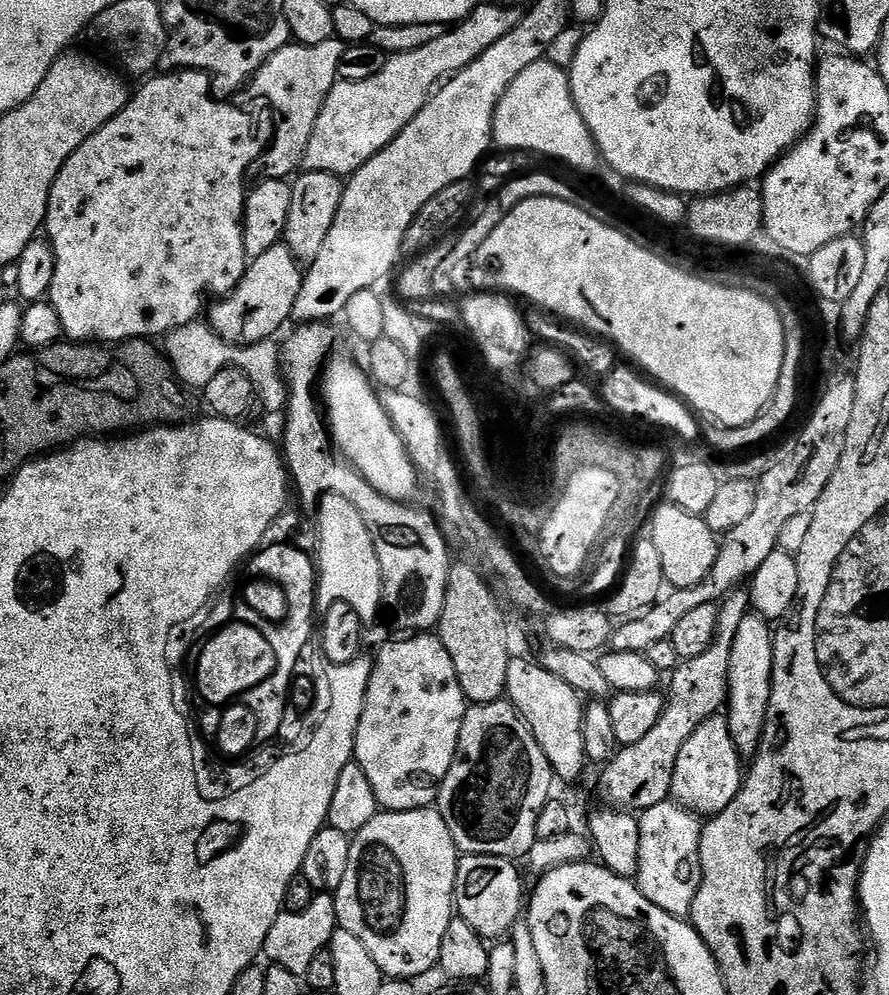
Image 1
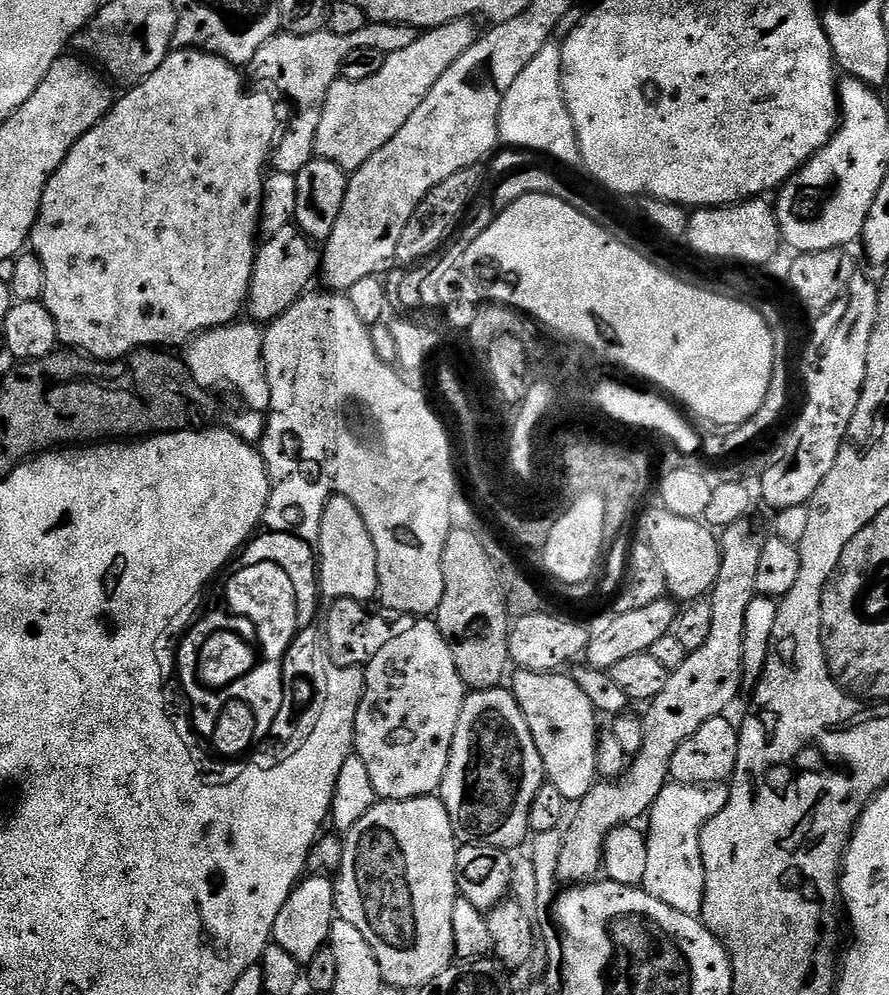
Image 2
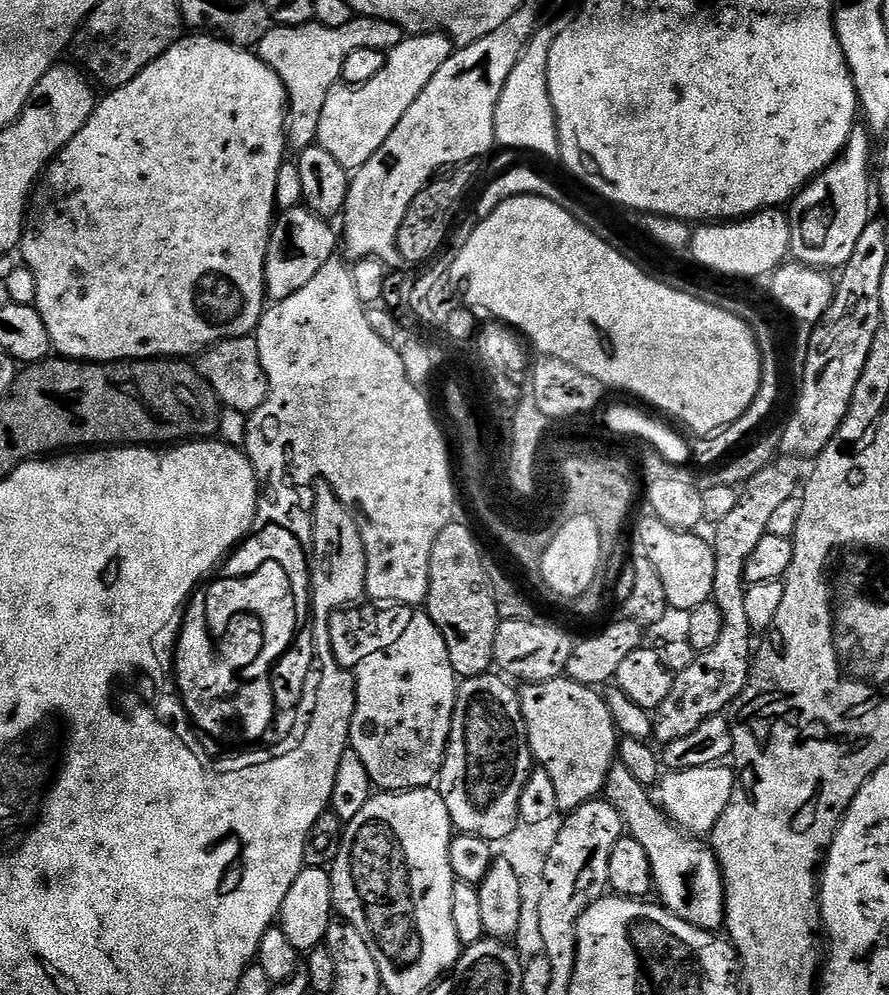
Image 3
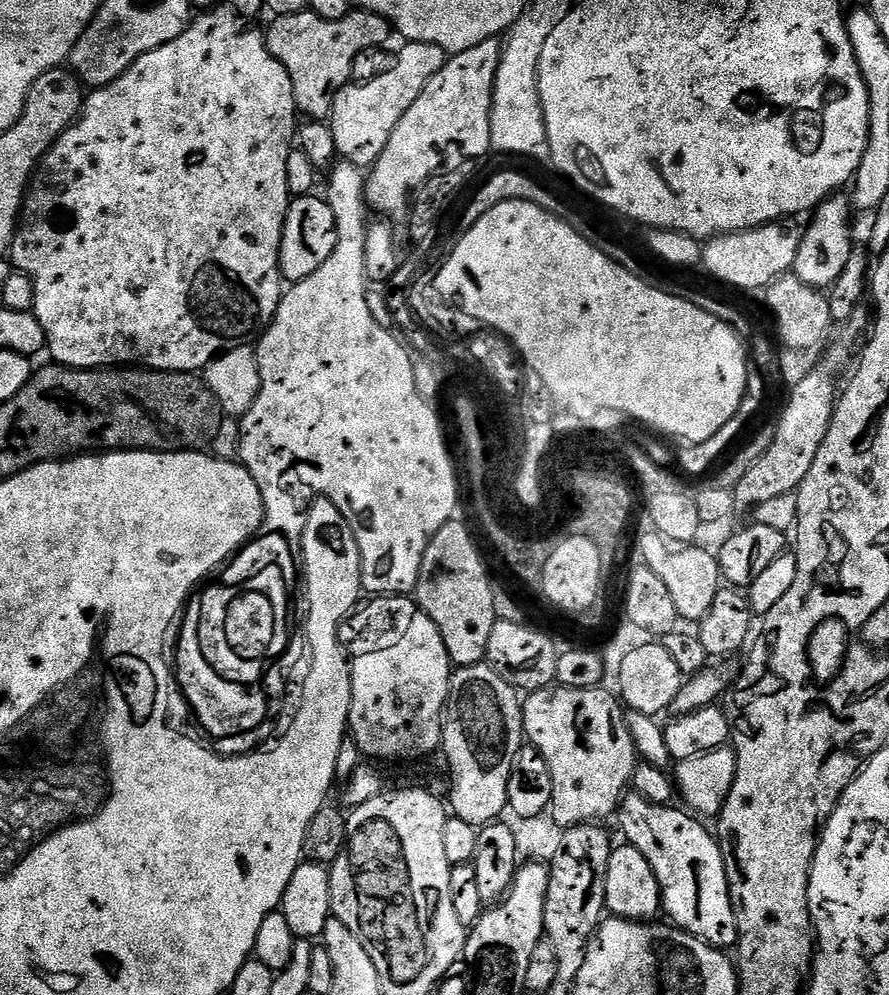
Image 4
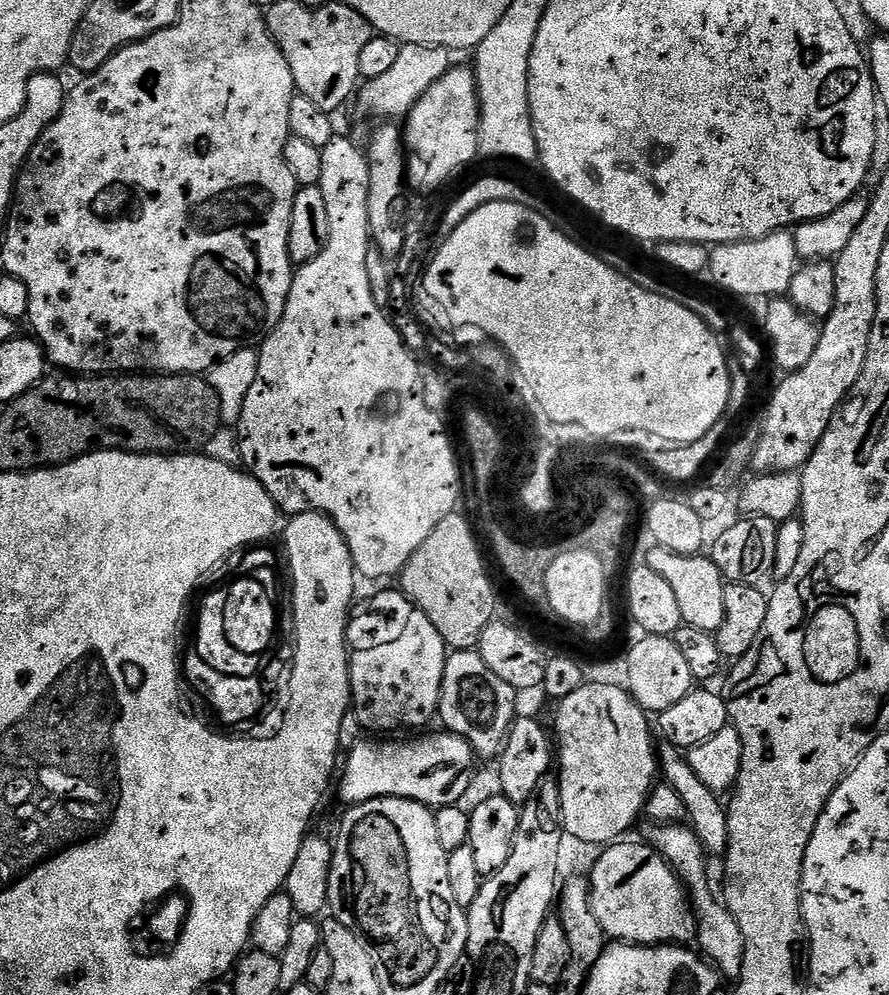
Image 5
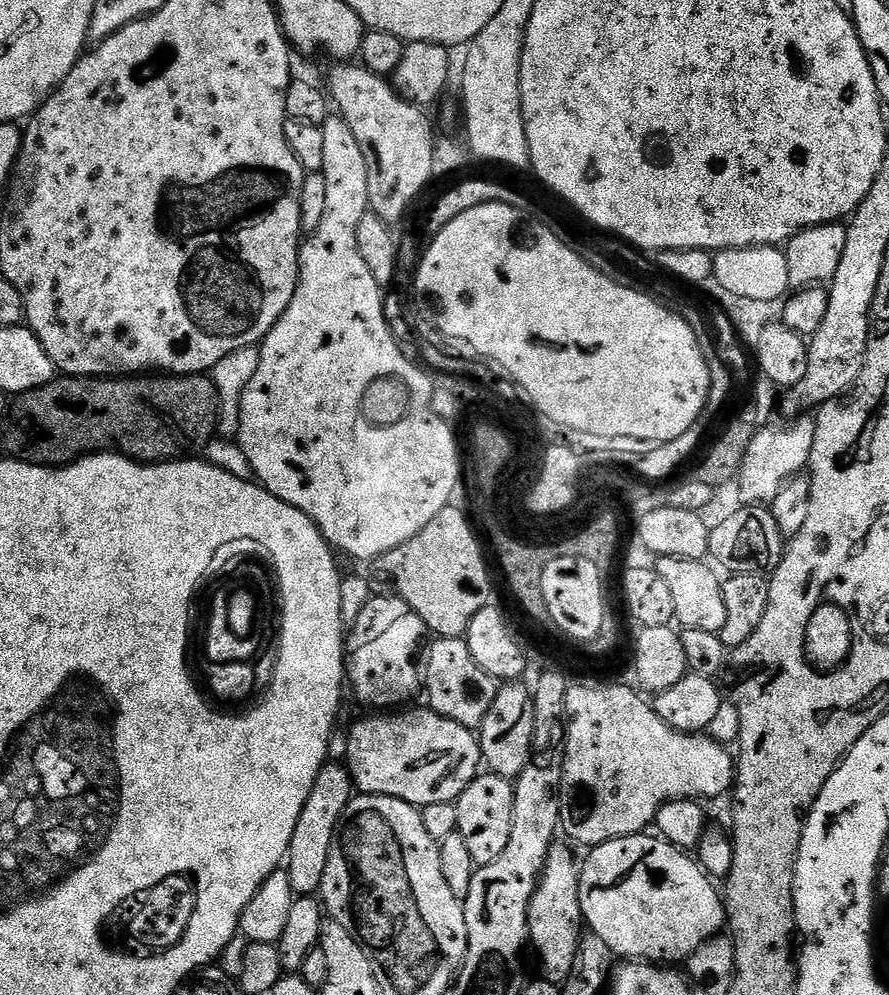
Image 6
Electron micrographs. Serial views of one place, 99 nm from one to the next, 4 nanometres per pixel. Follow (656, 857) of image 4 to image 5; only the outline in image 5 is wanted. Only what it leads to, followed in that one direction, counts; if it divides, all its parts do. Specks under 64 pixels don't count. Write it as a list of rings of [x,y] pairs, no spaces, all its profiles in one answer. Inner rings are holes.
[[[665,824],[651,829],[650,843],[663,856],[664,861],[675,870],[696,918],[695,943],[700,943],[699,951],[714,965],[721,977],[739,977],[744,961],[744,939],[738,922],[728,912],[727,907],[712,893],[712,884],[708,881],[709,857],[704,851],[702,842],[691,827],[679,824]]]

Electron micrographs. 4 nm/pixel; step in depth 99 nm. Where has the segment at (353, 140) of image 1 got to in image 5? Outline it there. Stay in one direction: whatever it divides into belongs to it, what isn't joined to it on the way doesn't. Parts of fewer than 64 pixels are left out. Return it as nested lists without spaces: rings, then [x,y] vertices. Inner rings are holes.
[[[421,44],[403,45],[398,54],[398,62],[394,62],[393,68],[387,74],[381,74],[379,78],[364,80],[358,88],[358,100],[360,96],[360,108],[368,116],[384,116],[380,118],[396,118],[392,116],[407,117],[408,111],[416,105],[416,100],[442,78],[448,69],[453,67],[453,53],[446,48],[438,46],[422,46]]]

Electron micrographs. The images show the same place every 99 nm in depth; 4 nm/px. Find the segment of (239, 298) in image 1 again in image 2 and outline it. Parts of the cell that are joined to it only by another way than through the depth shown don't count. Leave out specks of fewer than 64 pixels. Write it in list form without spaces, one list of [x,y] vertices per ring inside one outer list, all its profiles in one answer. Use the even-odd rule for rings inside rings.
[[[289,226],[278,230],[278,234],[267,237],[259,245],[256,253],[256,261],[254,262],[254,274],[250,282],[250,290],[248,291],[248,303],[246,312],[253,321],[271,322],[279,318],[286,310],[290,310],[290,306],[294,306],[294,302],[300,299],[309,291],[312,279],[317,279],[318,273],[322,268],[322,256],[318,251],[317,245],[309,240],[307,236],[300,233],[299,228]]]

